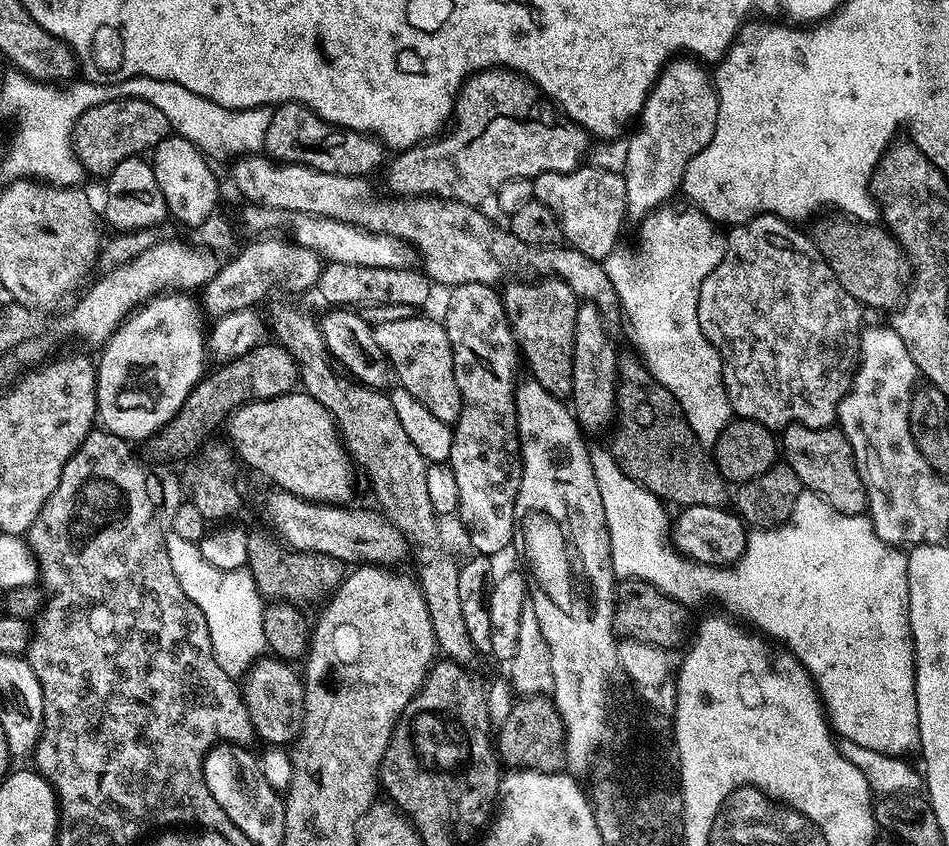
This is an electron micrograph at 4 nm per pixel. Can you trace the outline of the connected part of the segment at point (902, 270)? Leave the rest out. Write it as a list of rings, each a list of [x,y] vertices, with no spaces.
[[[843,214],[824,216],[810,229],[812,241],[824,256],[830,266],[834,278],[846,289],[850,295],[865,309],[888,308],[893,309],[905,296],[906,285],[910,280],[910,272],[906,267],[906,257],[900,244],[893,238],[887,228],[876,222],[861,222],[853,220]]]

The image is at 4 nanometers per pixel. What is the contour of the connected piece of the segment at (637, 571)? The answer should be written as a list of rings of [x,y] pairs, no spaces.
[[[592,444],[588,457],[598,482],[598,494],[602,494],[602,510],[606,514],[606,526],[610,534],[612,571],[617,577],[644,580],[658,591],[676,588],[676,564],[672,560],[680,555],[670,543],[669,535],[660,523],[664,520],[664,508],[660,497],[648,492],[643,484],[631,480],[618,466],[611,451],[600,444]]]

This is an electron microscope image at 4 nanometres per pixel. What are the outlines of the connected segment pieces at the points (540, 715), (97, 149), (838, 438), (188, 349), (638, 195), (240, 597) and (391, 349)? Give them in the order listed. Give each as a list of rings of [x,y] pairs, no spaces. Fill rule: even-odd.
[[[530,696],[513,703],[510,716],[498,730],[498,756],[512,770],[559,772],[565,767],[564,723],[548,696]]]
[[[130,98],[129,100],[110,99],[103,100],[98,106],[88,108],[78,118],[74,133],[74,147],[76,156],[79,157],[87,173],[92,175],[93,172],[100,178],[107,178],[114,170],[114,166],[118,166],[118,162],[122,162],[131,156],[143,157],[145,154],[151,153],[152,149],[157,148],[169,134],[168,119],[166,114],[162,114],[162,110],[158,110],[158,106],[150,106],[150,102],[138,98]]]
[[[789,424],[782,432],[782,456],[794,470],[794,474],[798,474],[801,485],[807,491],[817,492],[834,510],[845,512],[848,516],[859,516],[867,509],[868,489],[864,487],[864,477],[856,457],[852,454],[850,442],[839,427],[807,428],[804,424]]]
[[[161,294],[138,308],[107,344],[96,364],[96,411],[98,420],[107,431],[121,436],[129,442],[147,441],[153,436],[186,402],[186,398],[196,389],[205,375],[206,362],[206,332],[200,329],[196,321],[198,304],[191,300],[188,294]]]
[[[672,58],[660,69],[660,74],[656,78],[655,84],[648,89],[648,97],[644,100],[644,107],[640,109],[640,115],[638,117],[638,125],[640,124],[640,129],[637,130],[633,136],[629,135],[627,137],[628,149],[626,150],[626,162],[624,163],[624,171],[622,173],[624,178],[624,185],[626,186],[626,198],[628,203],[626,205],[627,211],[640,212],[639,214],[646,214],[650,212],[653,208],[659,207],[665,200],[671,196],[672,191],[679,189],[681,187],[684,178],[684,168],[693,158],[700,153],[704,147],[708,144],[714,130],[716,129],[716,115],[718,114],[718,102],[716,101],[716,90],[714,87],[713,77],[710,75],[703,63],[697,62],[692,58]]]
[[[174,535],[167,537],[166,550],[170,554],[170,566],[174,566],[174,574],[186,598],[190,598],[190,602],[194,602],[206,618],[218,666],[222,666],[228,676],[243,677],[266,652],[263,638],[263,612],[266,604],[256,589],[251,572],[244,568],[226,570],[211,565],[201,554],[199,543]]]
[[[403,316],[397,320],[381,319],[380,325],[377,323],[372,329],[374,339],[378,341],[378,346],[388,355],[388,360],[392,364],[392,371],[398,384],[406,389],[430,411],[436,418],[448,425],[454,425],[456,419],[460,417],[464,410],[465,402],[460,393],[460,387],[454,378],[454,358],[452,357],[452,343],[447,337],[447,330],[439,319],[431,320],[428,316]]]

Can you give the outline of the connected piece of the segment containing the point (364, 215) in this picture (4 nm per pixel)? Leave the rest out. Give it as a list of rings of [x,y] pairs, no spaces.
[[[253,154],[251,156],[246,156],[235,161],[236,164],[232,168],[232,176],[236,179],[236,184],[240,187],[240,192],[244,195],[243,199],[250,203],[261,204],[264,207],[276,207],[278,210],[292,210],[292,211],[302,211],[306,213],[308,216],[322,216],[326,220],[333,221],[335,223],[343,223],[347,224],[351,227],[358,226],[357,229],[366,232],[372,233],[382,233],[386,236],[394,237],[398,240],[402,240],[407,242],[410,246],[416,249],[417,255],[419,256],[420,262],[423,262],[422,270],[426,276],[435,285],[440,286],[440,284],[446,286],[446,288],[456,287],[462,284],[490,284],[495,285],[497,283],[496,280],[500,280],[503,276],[505,278],[511,277],[511,272],[516,272],[520,267],[528,268],[545,268],[546,273],[551,274],[553,277],[560,279],[562,282],[568,284],[570,288],[576,292],[577,296],[581,301],[597,304],[600,307],[600,311],[605,314],[611,314],[612,311],[617,311],[618,301],[616,299],[616,291],[614,290],[614,286],[610,282],[610,278],[606,274],[606,270],[604,269],[603,263],[599,260],[595,260],[594,258],[590,258],[586,254],[582,254],[578,251],[577,248],[571,246],[563,246],[564,248],[560,248],[561,246],[548,246],[543,250],[534,250],[533,245],[524,244],[520,241],[516,236],[509,234],[507,231],[504,232],[500,228],[495,228],[494,225],[491,224],[490,221],[487,220],[486,217],[483,216],[481,209],[479,207],[473,206],[471,204],[464,204],[462,201],[458,200],[450,200],[444,199],[441,196],[435,195],[405,195],[401,198],[396,194],[387,194],[388,196],[379,196],[376,193],[376,188],[371,183],[373,182],[371,179],[362,177],[362,176],[339,176],[336,172],[317,172],[316,169],[308,167],[306,164],[285,164],[277,162],[267,155],[264,154]]]

